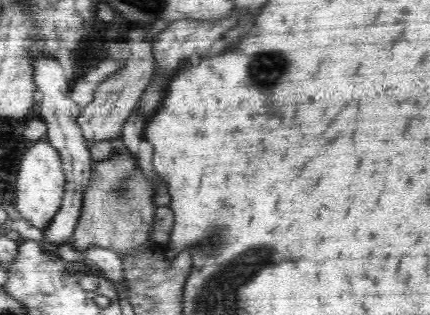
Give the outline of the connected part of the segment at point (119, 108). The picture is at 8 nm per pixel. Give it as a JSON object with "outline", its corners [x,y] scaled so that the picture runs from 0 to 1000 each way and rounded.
{"outline":[[[335,76],[328,86],[305,92],[288,121],[298,168],[286,216],[240,254],[221,279],[214,324],[191,340],[191,359],[179,371],[179,394],[188,410],[188,425],[205,470],[212,470],[226,451],[258,444],[258,438],[267,438],[272,429],[281,432],[295,375],[321,340],[328,298],[347,273],[347,254],[351,254],[358,232],[353,133],[360,127],[360,114],[340,117],[337,102],[349,92],[347,79]]]}

